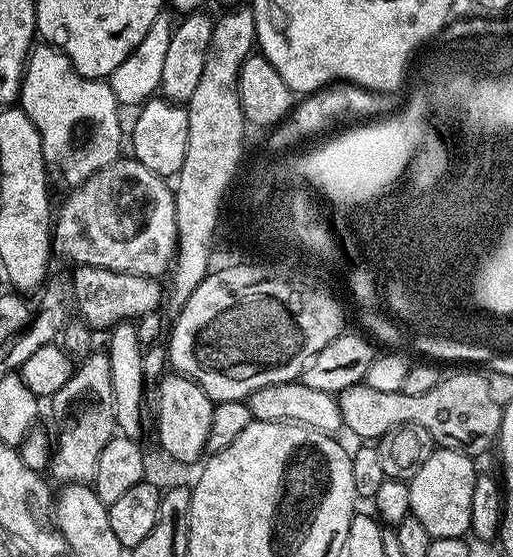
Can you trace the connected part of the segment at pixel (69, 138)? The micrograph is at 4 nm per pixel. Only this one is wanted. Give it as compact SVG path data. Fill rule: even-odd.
M48 45L34 46L25 63L25 75L21 79L19 106L31 117L43 145L45 162L53 167L69 182L76 185L87 181L107 165L111 165L122 154L121 151L121 115L115 93L111 93L105 79L88 79L78 73L71 61L62 51Z

